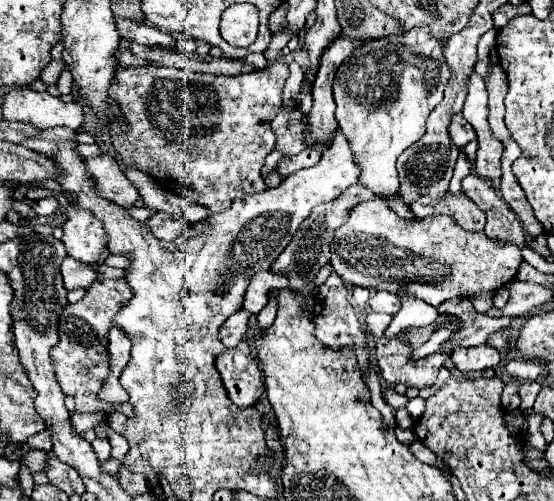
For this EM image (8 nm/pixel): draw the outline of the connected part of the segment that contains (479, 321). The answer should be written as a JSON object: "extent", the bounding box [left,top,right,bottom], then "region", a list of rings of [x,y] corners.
{"extent":[437,298,513,350],"region":[[[451,298],[437,307],[440,314],[457,315],[461,320],[461,330],[447,344],[443,344],[443,348],[457,350],[459,346],[485,344],[489,334],[505,330],[513,320],[513,316],[485,316],[477,313],[467,298],[462,298],[459,302],[457,300],[458,298]]]}

